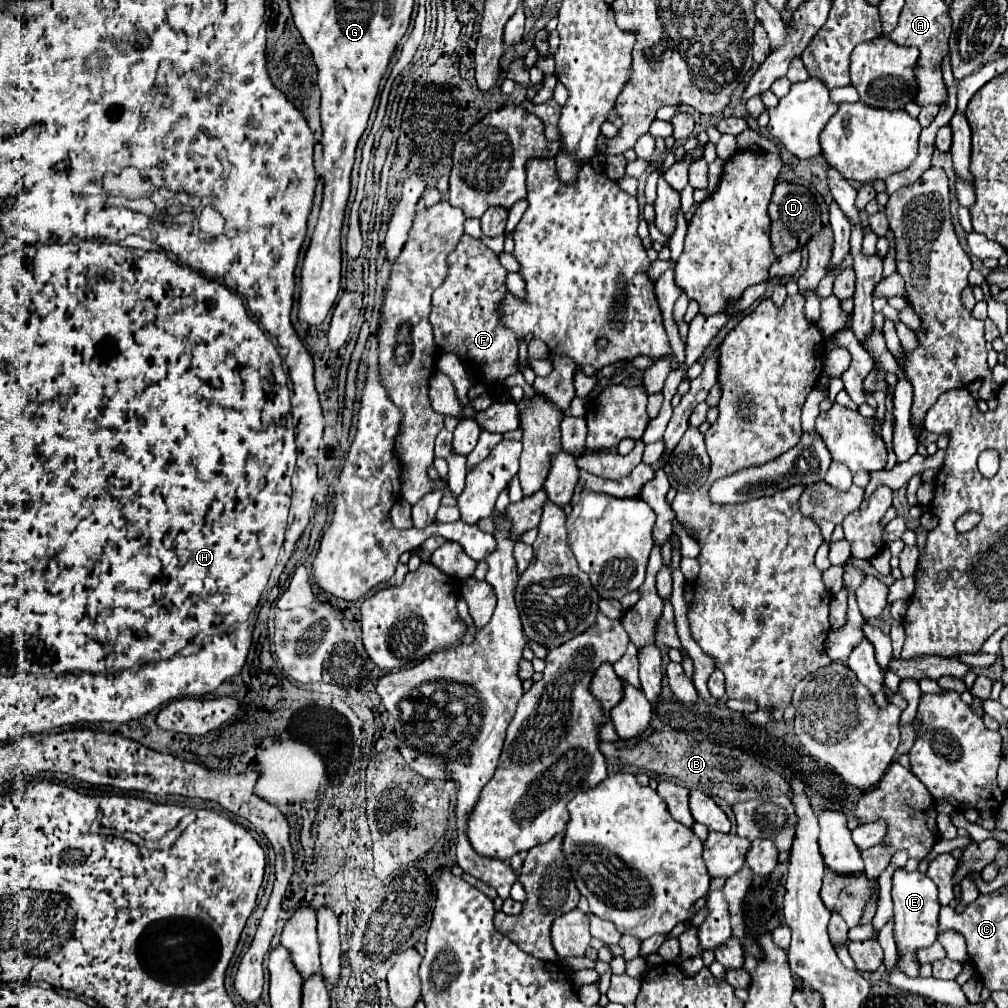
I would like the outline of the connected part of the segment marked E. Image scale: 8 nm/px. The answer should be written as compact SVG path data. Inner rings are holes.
M896 868L892 876L892 900L894 900L894 940L898 946L896 970L904 972L910 978L920 974L918 950L928 948L936 942L938 936L938 886L920 872L906 872Z

